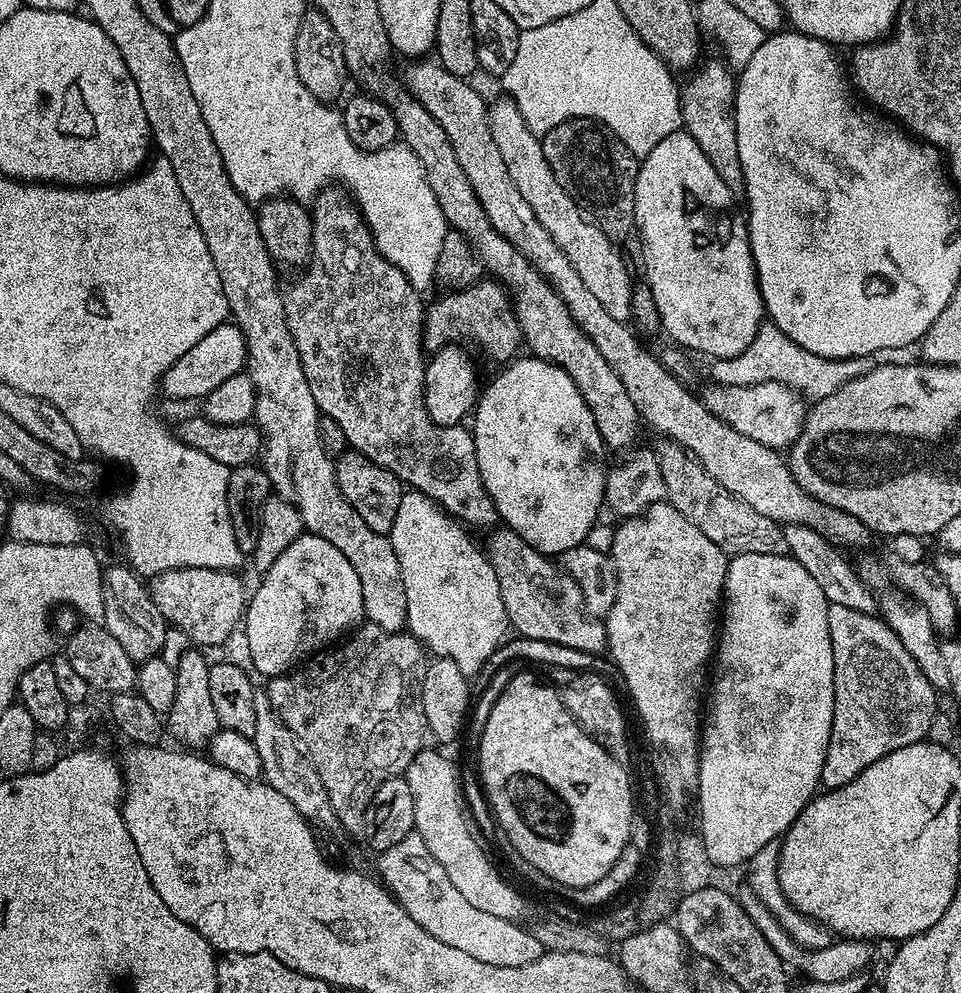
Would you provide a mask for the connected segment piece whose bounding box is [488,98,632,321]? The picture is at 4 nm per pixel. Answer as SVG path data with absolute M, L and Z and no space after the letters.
M511 98L491 101L488 119L492 126L494 142L498 150L502 150L502 159L510 170L510 178L514 178L514 186L526 198L530 210L534 210L538 222L546 226L550 238L558 242L564 249L566 258L574 262L574 270L582 274L582 282L598 298L598 303L610 314L610 318L627 321L632 315L630 305L630 283L628 284L628 268L620 264L619 247L600 229L596 221L585 215L580 205L570 198L558 186L558 178L554 178L554 170L550 170L550 162L546 162L546 154L542 151L542 140L526 126L526 118L522 118L522 110Z

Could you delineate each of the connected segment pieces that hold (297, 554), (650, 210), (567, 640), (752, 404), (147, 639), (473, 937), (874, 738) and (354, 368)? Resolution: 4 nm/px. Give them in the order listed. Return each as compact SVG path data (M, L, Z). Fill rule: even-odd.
M311 534L294 538L294 542L290 542L290 546L282 550L274 566L270 566L270 570L262 573L261 580L264 581L256 589L251 589L244 609L242 632L244 628L248 656L252 659L251 671L261 672L264 678L291 672L313 654L335 645L345 634L351 633L365 623L362 582L354 571L354 566L350 566L346 554L342 554L342 550L334 546L334 542L326 542L326 538Z
M681 130L662 138L662 142L658 142L658 146L654 146L654 150L650 150L650 154L646 154L640 160L640 169L636 175L636 218L638 236L640 232L640 240L644 243L643 279L654 294L654 303L657 304L660 315L660 327L665 333L668 331L676 339L673 341L689 353L701 352L702 355L708 356L707 358L717 360L734 358L742 354L742 350L746 350L746 346L754 342L754 336L758 334L761 324L766 320L764 300L760 296L760 286L756 281L756 267L748 241L748 225L741 209L740 212L736 209L736 200L732 196L735 196L733 189L728 188L726 182L722 182L722 178L718 178L714 166L710 166L710 158L702 154L702 146L698 146L698 142L689 132Z
M500 526L492 534L488 540L488 548L486 547L486 555L494 566L494 574L498 574L498 590L502 590L502 606L508 615L511 631L526 640L554 642L558 646L570 646L574 650L603 653L608 646L603 619L592 616L584 609L584 599L582 590L578 590L578 582L574 582L574 578L570 578L570 574L566 574L555 559L534 550L534 546L530 546L530 542L521 538L513 528Z
M762 382L746 386L713 383L711 387L702 392L704 405L710 410L710 414L738 430L738 434L746 434L746 438L754 438L754 442L762 442L762 446L777 450L791 448L798 434L802 434L806 400L790 386L782 382Z
M123 563L112 564L103 569L102 578L102 610L104 619L102 626L122 645L122 650L130 654L130 658L137 662L143 662L151 656L159 656L166 630L169 625L162 618L158 606L150 598L145 581L132 571L131 567Z
M413 830L409 836L402 838L402 842L397 842L386 851L379 853L378 860L380 860L378 876L384 887L403 906L406 914L410 914L410 918L414 918L414 922L418 922L418 926L422 926L422 930L426 930L426 934L434 934L434 938L438 938L438 942L446 942L446 946L454 946L458 950L463 950L464 953L471 954L473 958L478 958L478 962L490 962L490 966L526 966L544 955L546 950L542 946L542 942L538 942L538 938L534 938L531 930L523 932L519 923L494 918L494 914L486 914L484 911L470 906L470 902L466 902L466 898L462 898L462 894L458 894L454 882L450 882L446 870L442 870L442 866L434 858L434 854L430 854L430 850L426 850L426 842L422 842L422 838L416 831Z
M829 604L826 626L830 626L830 642L834 650L834 718L820 782L825 789L831 790L846 786L846 782L854 782L854 778L858 778L866 766L878 762L878 758L902 750L902 746L921 743L928 735L930 722L936 717L938 692L926 674L918 670L918 662L910 658L898 634L894 634L879 615Z
M329 186L320 191L315 200L311 201L310 215L312 218L312 259L308 261L300 274L304 276L298 277L289 288L286 288L284 309L286 310L288 329L294 338L298 358L302 362L302 370L308 379L310 394L314 394L314 402L320 407L323 415L334 418L334 422L338 422L338 426L342 426L342 434L346 434L348 447L351 451L363 452L366 458L370 458L370 462L390 470L390 474L398 477L401 485L420 492L423 496L430 497L434 503L439 504L453 520L461 525L467 526L469 529L488 527L491 529L498 520L496 507L482 482L482 474L478 470L478 454L471 431L460 424L438 426L426 410L426 402L424 401L424 366L426 363L424 314L426 304L425 301L420 301L421 293L408 281L406 274L402 274L402 270L398 270L398 266L391 264L388 257L380 253L379 247L372 240L370 225L364 221L363 216L354 207L351 195L343 187Z

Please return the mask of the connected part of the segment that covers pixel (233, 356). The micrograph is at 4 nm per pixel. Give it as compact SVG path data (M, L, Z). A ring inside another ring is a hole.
M225 322L214 326L202 342L190 346L186 354L182 354L166 370L162 381L162 392L172 400L203 401L211 392L218 390L226 378L234 378L245 371L248 363L248 347L242 329L234 322Z

